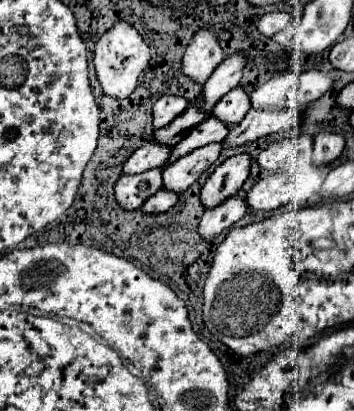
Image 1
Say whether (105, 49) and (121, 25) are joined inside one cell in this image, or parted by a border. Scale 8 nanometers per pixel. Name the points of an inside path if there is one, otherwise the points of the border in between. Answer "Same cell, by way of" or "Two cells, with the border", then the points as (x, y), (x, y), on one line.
Same cell, by way of (103, 43)

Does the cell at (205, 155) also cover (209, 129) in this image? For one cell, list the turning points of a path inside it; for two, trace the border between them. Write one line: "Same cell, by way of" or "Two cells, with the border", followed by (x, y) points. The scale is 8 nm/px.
Two cells, with the border (169, 163), (175, 162), (178, 158), (188, 154), (193, 149), (200, 148), (200, 146), (213, 144), (214, 142), (223, 143)

